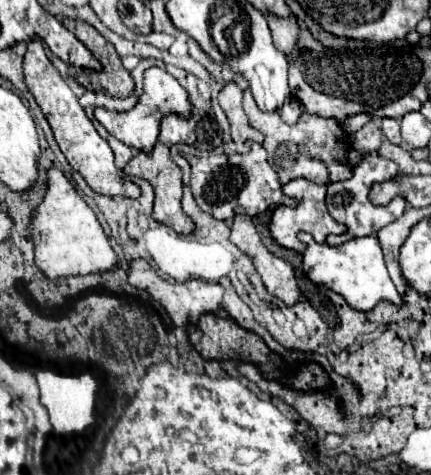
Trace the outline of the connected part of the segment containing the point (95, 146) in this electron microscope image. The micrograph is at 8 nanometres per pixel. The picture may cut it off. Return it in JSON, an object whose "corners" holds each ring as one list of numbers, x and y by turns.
{"corners":[[40,41,28,43,28,51,24,55,24,79,26,79,28,91,36,97,36,103,44,111,64,157,68,159,72,169,78,171,86,179,92,191,102,193,102,195,126,195,130,198,138,198,141,194,140,187,132,181,126,181,124,184,124,179,118,175,118,169,114,167,114,153,108,141,98,135,96,127,86,117,82,105,78,103,78,97,72,93,68,83,60,77,60,73,48,61]]}

